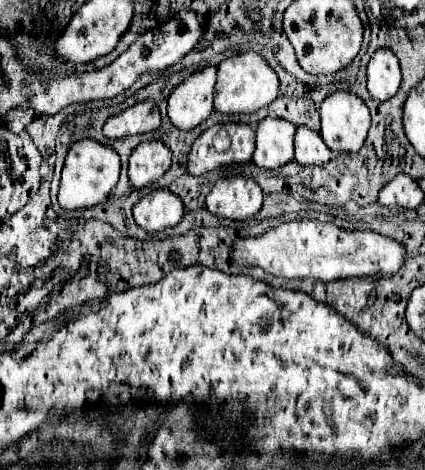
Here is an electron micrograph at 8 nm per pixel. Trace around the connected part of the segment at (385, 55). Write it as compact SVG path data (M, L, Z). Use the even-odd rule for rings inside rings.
M376 49L368 61L368 91L378 101L388 101L400 87L400 63L390 49Z

